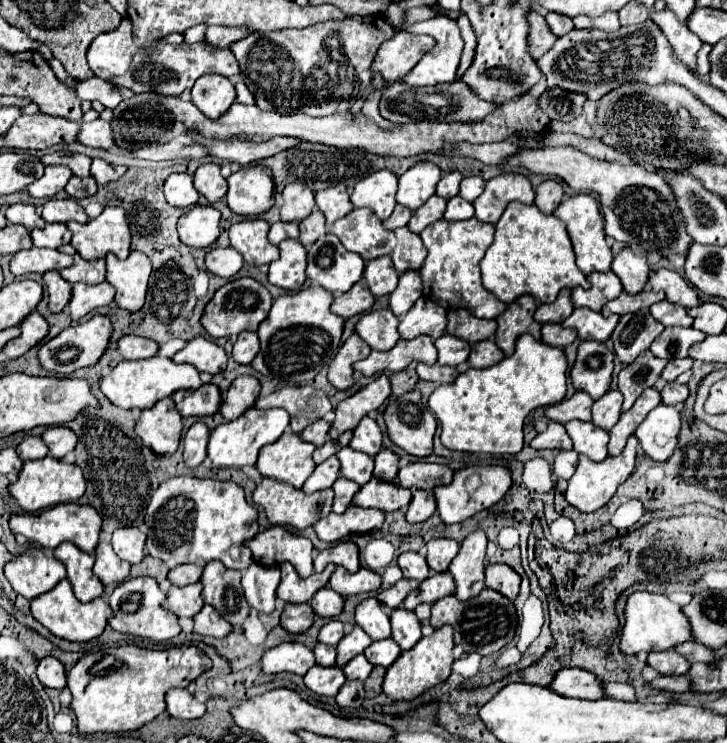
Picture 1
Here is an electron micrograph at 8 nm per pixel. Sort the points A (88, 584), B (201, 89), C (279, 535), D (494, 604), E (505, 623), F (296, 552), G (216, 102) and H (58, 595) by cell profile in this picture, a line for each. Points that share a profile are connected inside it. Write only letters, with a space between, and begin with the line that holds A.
A
B G
C F
D E
H

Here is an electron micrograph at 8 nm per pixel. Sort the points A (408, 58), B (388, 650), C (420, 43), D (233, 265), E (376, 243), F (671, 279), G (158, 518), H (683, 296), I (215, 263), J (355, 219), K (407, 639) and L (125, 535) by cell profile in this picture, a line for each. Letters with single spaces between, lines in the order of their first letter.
A C
B
D I
E J
F H
G
K
L

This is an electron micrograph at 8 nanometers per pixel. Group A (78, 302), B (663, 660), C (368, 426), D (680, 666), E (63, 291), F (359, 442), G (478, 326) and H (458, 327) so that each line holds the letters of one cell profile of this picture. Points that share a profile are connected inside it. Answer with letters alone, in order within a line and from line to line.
A
B D
C F
E
G H

